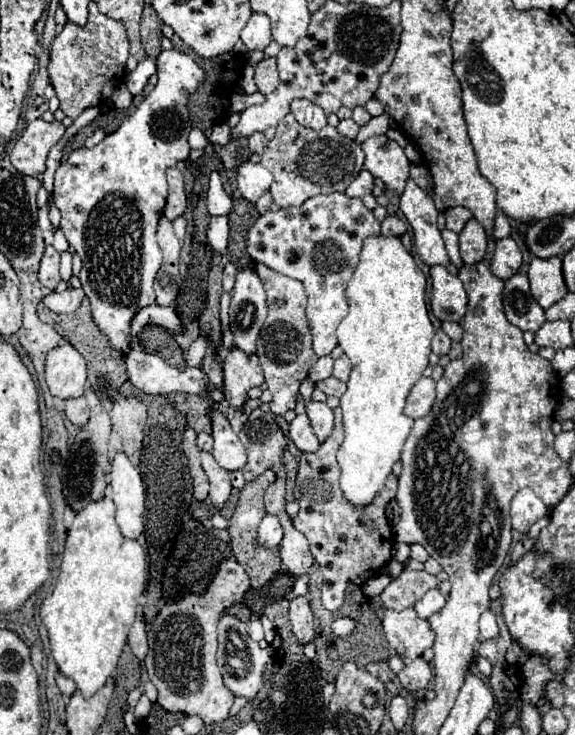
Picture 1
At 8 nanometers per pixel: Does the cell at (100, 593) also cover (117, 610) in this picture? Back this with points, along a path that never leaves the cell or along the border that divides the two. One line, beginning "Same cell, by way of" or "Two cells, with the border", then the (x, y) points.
Same cell, by way of (109, 599)

